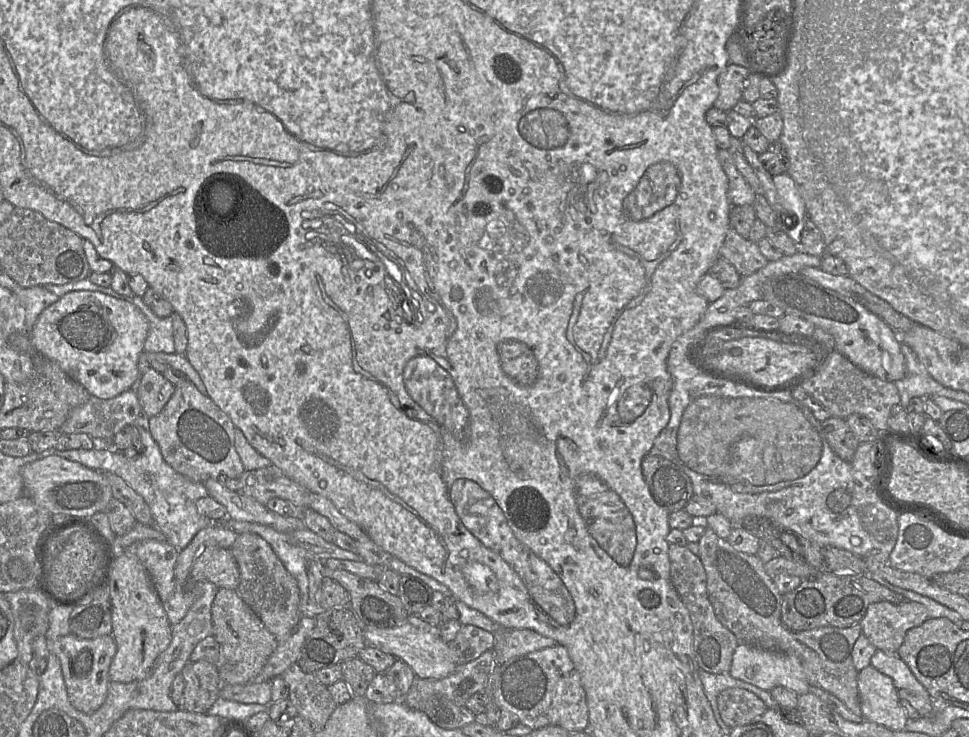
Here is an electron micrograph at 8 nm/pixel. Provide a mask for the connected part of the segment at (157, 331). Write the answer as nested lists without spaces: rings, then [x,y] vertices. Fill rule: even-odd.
[[[133,295],[124,298],[124,300],[133,303],[145,315],[149,322],[149,332],[144,343],[144,351],[174,353],[175,344],[171,318],[158,317],[145,305],[143,299],[139,296]]]

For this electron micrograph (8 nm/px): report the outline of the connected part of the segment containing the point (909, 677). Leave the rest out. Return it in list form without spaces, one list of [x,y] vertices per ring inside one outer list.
[[[877,650],[871,657],[870,666],[890,677],[897,690],[906,689],[925,698],[930,698],[928,691],[897,654],[888,654]]]

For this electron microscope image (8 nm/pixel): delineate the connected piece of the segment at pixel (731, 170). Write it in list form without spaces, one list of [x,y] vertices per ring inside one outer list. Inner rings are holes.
[[[719,149],[718,158],[728,178],[728,198],[731,205],[753,205],[756,193],[737,169],[728,149]]]

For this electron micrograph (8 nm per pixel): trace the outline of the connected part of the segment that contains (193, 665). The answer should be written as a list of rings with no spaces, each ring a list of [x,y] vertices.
[[[207,661],[187,662],[182,668],[184,690],[178,708],[206,714],[219,697],[221,680],[216,666]]]

